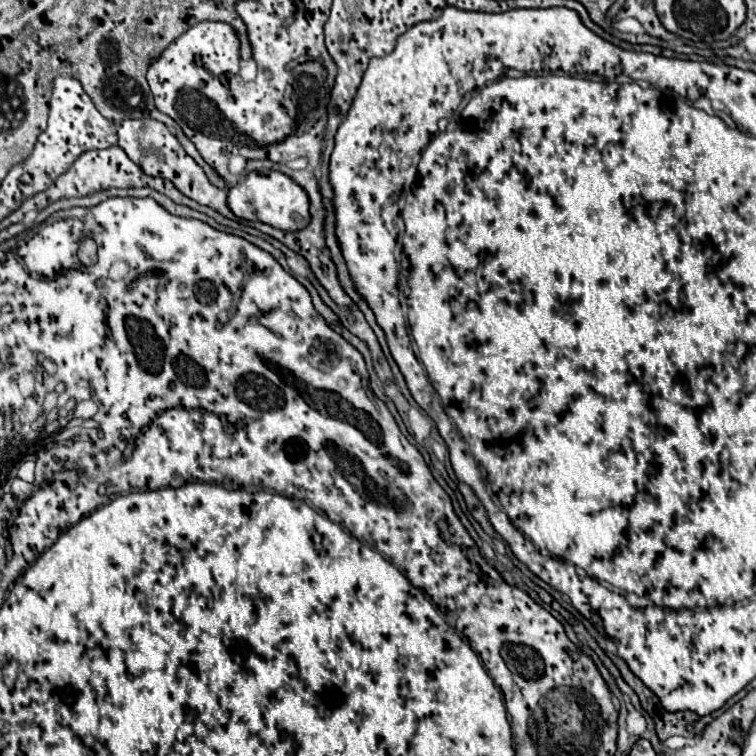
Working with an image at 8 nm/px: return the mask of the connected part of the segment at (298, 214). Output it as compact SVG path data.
M279 171L249 173L243 181L239 181L229 189L227 203L229 203L229 209L235 213L235 217L247 219L247 221L261 221L283 231L297 231L309 223L307 193L293 179L289 179L285 173L279 173Z

